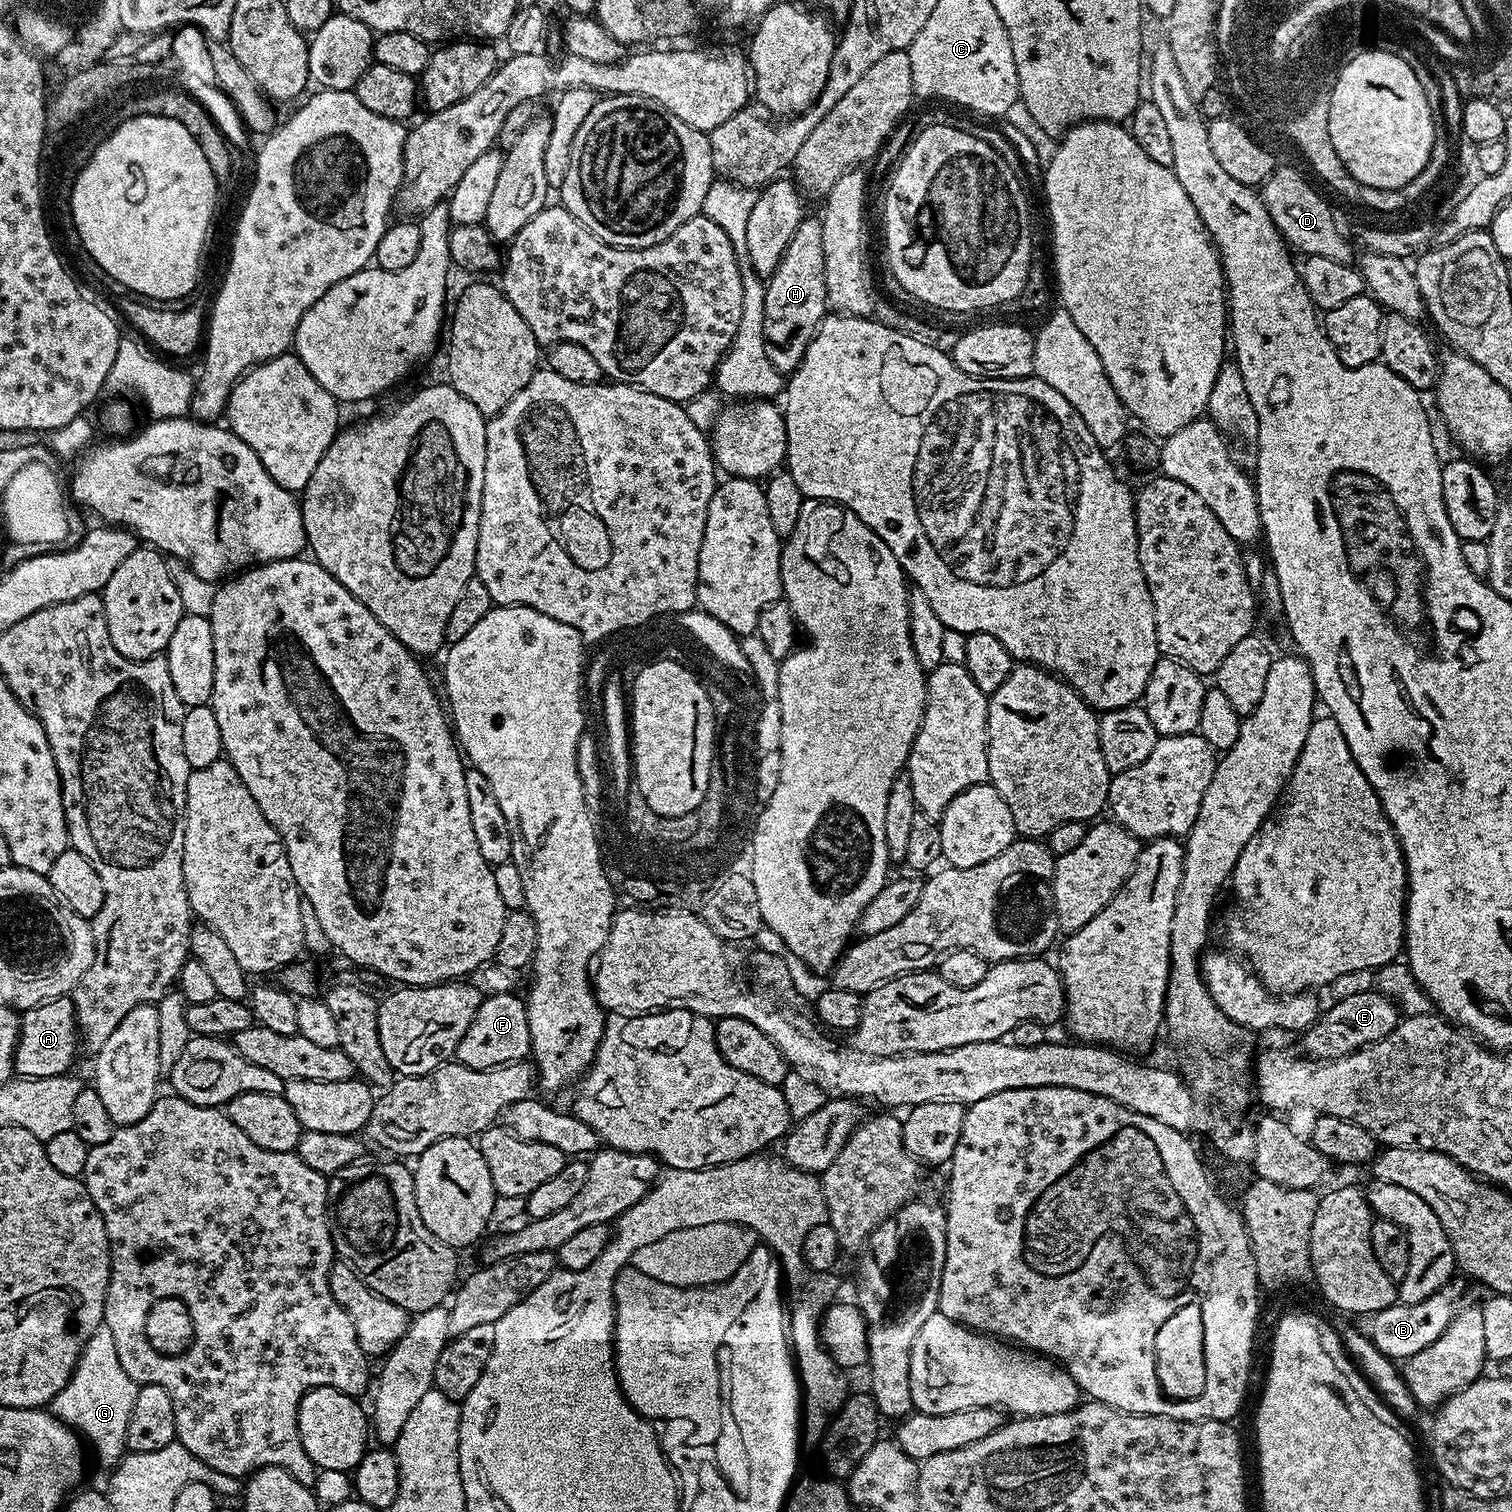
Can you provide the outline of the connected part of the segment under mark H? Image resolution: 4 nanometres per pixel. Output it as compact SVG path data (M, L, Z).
M805 218L801 220L794 238L790 238L790 246L786 246L786 254L782 256L778 270L767 277L764 286L766 358L774 362L781 374L796 371L829 308L822 226L819 219Z

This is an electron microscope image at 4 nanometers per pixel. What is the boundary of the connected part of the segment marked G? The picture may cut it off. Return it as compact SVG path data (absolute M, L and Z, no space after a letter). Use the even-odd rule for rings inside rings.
M101 1326L90 1334L76 1369L72 1371L66 1386L62 1386L62 1390L53 1398L50 1411L63 1424L75 1429L87 1443L89 1440L102 1463L116 1466L126 1448L126 1430L130 1426L137 1387L130 1374L122 1370L118 1349L114 1347L114 1334Z

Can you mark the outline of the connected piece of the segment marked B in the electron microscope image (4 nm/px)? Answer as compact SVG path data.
M1459 1279L1449 1280L1434 1294L1430 1294L1430 1298L1417 1304L1397 1302L1391 1304L1386 1310L1371 1313L1367 1317L1368 1328L1366 1327L1366 1335L1370 1342L1382 1355L1388 1356L1393 1362L1408 1360L1414 1354L1418 1354L1418 1350L1426 1350L1426 1346L1430 1346L1430 1342L1438 1342L1438 1338L1442 1338L1442 1330L1446 1330L1446 1326L1450 1326L1450 1322L1465 1303L1465 1281Z

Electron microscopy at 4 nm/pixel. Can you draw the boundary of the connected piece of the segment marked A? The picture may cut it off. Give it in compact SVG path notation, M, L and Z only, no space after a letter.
M71 995L59 996L27 1009L20 1016L20 1037L16 1043L14 1072L17 1077L30 1079L48 1079L51 1076L63 1076L76 1060L78 1052L78 1029L76 1011Z

